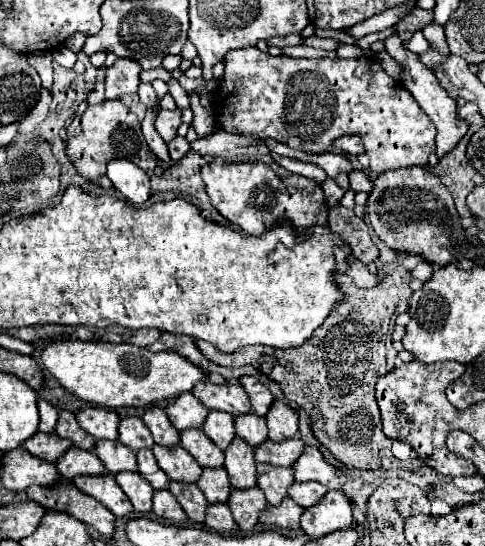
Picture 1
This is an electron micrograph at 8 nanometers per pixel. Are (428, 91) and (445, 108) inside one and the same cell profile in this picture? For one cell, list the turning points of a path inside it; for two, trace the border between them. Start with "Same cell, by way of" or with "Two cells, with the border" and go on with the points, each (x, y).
Same cell, by way of (440, 96)

